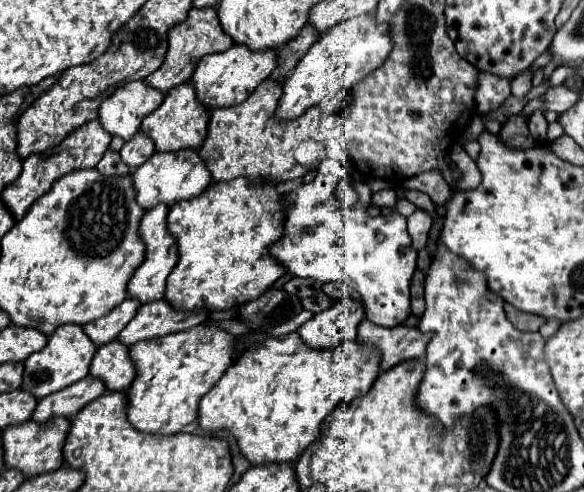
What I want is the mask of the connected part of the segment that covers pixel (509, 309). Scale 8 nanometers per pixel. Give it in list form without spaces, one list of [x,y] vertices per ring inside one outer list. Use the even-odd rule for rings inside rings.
[[[505,305],[505,313],[507,313],[507,319],[509,319],[519,331],[539,331],[539,327],[545,325],[545,319],[543,319],[543,317],[527,315],[527,313],[515,309],[513,305]]]

